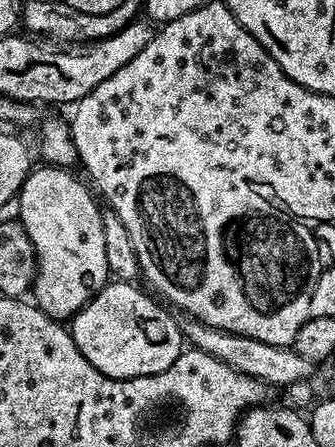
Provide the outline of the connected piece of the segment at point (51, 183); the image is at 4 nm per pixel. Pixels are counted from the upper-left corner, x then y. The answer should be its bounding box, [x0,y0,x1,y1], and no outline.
[17,166,109,321]

